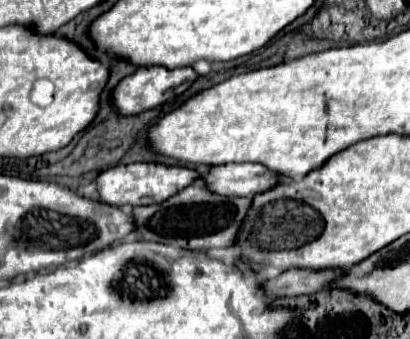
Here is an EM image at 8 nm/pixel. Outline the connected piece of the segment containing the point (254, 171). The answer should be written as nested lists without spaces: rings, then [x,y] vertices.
[[[230,164],[230,166],[212,166],[202,180],[210,186],[212,192],[222,196],[254,196],[270,190],[282,182],[278,174],[270,174],[266,166],[258,164]]]

